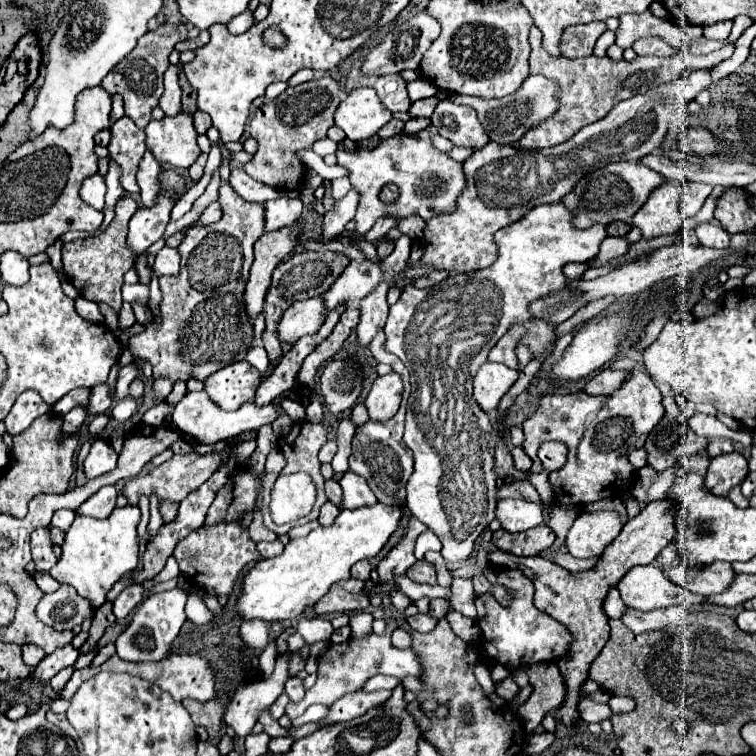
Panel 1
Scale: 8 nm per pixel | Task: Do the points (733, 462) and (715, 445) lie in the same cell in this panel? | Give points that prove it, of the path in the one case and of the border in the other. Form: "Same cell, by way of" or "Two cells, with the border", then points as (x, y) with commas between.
Two cells, with the border (711, 459), (715, 459), (716, 457), (718, 457), (718, 455), (728, 454), (735, 451)

